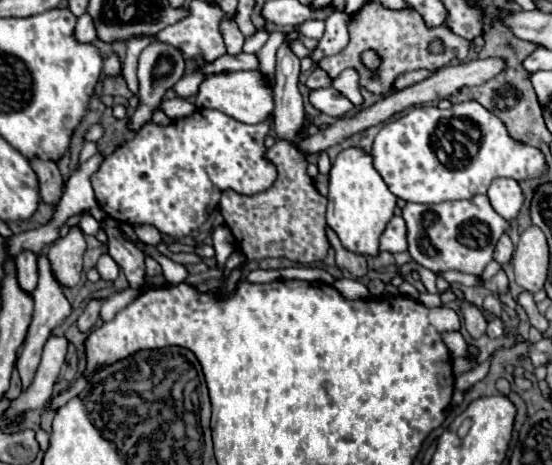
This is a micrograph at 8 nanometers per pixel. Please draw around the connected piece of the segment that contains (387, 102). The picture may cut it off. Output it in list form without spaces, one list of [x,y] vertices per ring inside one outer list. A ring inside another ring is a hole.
[[[485,58],[485,60],[467,62],[467,64],[445,66],[445,68],[437,70],[437,72],[433,72],[433,76],[429,76],[427,80],[423,80],[423,82],[419,82],[419,84],[413,84],[413,86],[409,86],[409,88],[391,92],[391,94],[383,96],[379,102],[375,102],[373,106],[357,110],[355,116],[339,118],[339,120],[335,122],[337,126],[329,126],[327,130],[321,130],[319,134],[301,140],[299,146],[303,148],[305,154],[309,154],[309,152],[323,152],[323,150],[327,150],[329,146],[339,144],[339,142],[343,142],[345,138],[349,138],[349,136],[353,136],[353,134],[357,134],[357,132],[363,132],[363,130],[367,130],[367,128],[371,128],[371,126],[377,126],[377,124],[389,120],[391,116],[403,112],[405,108],[411,108],[411,106],[417,106],[417,104],[429,104],[429,102],[435,102],[435,100],[441,100],[441,98],[449,98],[455,90],[459,90],[459,88],[463,88],[463,86],[477,86],[477,84],[483,84],[483,82],[491,80],[493,76],[497,76],[497,74],[503,70],[503,66],[505,66],[503,60],[499,60],[499,58]]]

